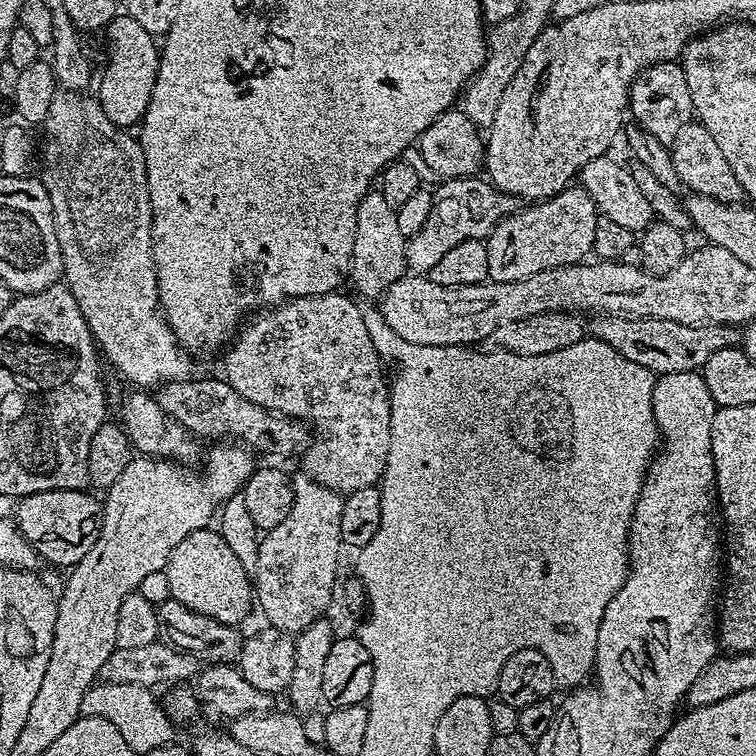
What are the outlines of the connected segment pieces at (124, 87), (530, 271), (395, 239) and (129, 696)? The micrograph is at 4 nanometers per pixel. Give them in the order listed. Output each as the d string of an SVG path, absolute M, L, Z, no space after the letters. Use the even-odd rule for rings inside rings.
M126 14L117 16L108 23L108 65L104 68L104 77L100 80L99 99L104 111L112 117L118 128L125 130L139 125L143 121L146 110L150 106L150 98L154 90L154 82L158 74L160 58L157 41L134 18Z
M579 186L549 196L531 206L503 217L486 237L488 245L488 280L493 284L518 282L542 270L581 263L592 252L592 235L598 219L596 203ZM577 232L580 236L571 236ZM584 239L584 240L583 240Z
M369 190L361 197L356 210L356 219L360 223L360 233L353 240L350 280L352 276L357 290L362 295L376 298L405 275L404 246L406 238L398 230L396 209L386 206L386 198L382 198L379 190Z
M93 683L82 698L80 711L86 716L101 716L113 724L124 740L138 754L150 754L154 749L164 747L174 739L174 722L169 719L163 705L152 696L153 691L142 685L108 685Z

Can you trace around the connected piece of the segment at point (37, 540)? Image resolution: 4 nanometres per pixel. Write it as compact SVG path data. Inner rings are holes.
M58 489L37 490L19 497L14 508L14 521L22 535L33 545L41 561L49 560L63 570L71 569L94 546L100 532L102 504L88 490Z

